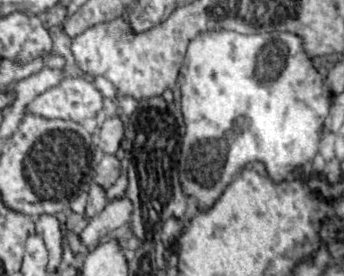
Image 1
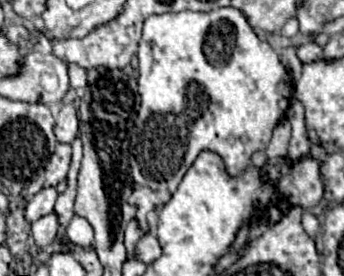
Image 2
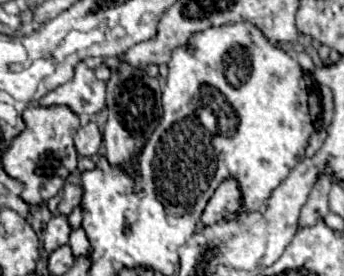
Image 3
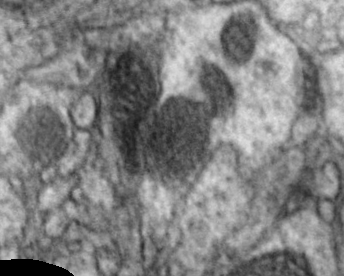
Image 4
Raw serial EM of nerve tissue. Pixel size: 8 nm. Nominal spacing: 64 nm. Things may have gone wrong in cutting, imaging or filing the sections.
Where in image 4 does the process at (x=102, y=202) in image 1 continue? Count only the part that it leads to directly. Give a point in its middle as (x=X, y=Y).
(x=51, y=197)

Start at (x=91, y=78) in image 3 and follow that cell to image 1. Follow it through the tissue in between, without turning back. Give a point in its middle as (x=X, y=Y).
(x=77, y=99)

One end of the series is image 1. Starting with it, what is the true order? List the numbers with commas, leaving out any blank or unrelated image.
1, 2, 4, 3

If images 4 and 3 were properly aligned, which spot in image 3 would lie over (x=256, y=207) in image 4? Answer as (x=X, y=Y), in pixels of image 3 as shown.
(x=265, y=226)

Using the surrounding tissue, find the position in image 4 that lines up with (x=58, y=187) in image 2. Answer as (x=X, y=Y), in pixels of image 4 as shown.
(x=75, y=174)

